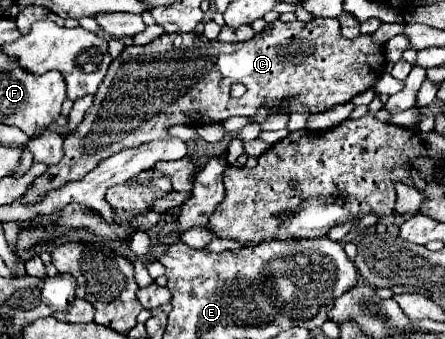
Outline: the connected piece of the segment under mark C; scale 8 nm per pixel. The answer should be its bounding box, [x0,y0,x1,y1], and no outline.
[26,19,386,203]

